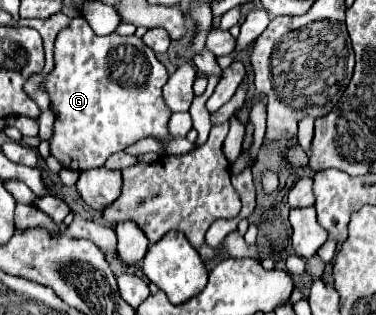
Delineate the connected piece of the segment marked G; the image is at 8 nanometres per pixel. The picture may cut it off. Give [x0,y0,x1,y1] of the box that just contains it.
[46,17,194,171]

